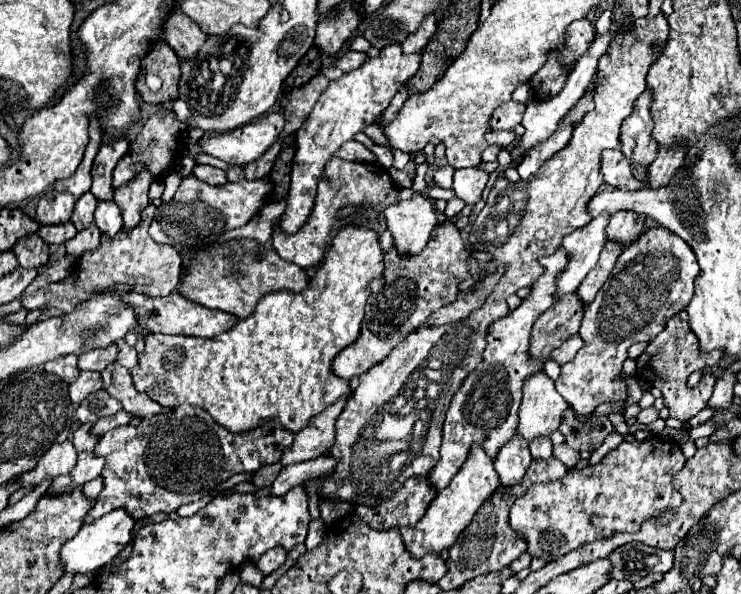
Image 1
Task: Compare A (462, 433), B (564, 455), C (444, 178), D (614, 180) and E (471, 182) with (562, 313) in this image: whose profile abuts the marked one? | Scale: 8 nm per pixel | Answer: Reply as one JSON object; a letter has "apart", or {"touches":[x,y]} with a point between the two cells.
{"A":{"touches":[530,335]},"B":"apart","C":"apart","D":"apart","E":"apart"}

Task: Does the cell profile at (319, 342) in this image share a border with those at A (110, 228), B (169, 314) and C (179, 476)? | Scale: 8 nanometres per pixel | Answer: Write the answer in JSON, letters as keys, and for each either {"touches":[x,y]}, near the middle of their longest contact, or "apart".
{"A":"apart","B":{"touches":[194,335]},"C":{"touches":[228,429]}}

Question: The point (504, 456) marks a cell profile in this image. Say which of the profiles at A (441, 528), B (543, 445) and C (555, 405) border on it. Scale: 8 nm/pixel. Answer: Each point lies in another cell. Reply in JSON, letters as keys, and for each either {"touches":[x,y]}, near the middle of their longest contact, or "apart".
{"A":{"touches":[496,473]},"B":{"touches":[530,451]},"C":{"touches":[523,437]}}

